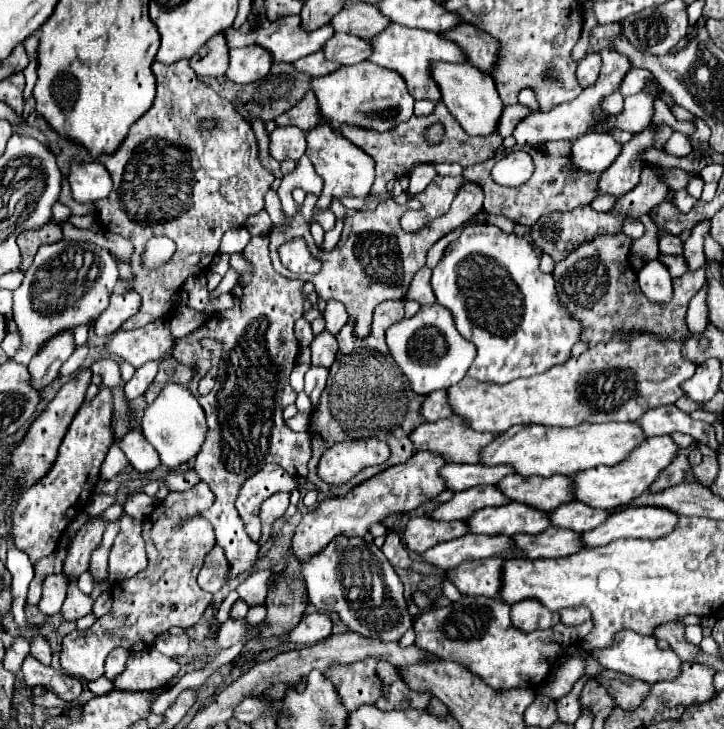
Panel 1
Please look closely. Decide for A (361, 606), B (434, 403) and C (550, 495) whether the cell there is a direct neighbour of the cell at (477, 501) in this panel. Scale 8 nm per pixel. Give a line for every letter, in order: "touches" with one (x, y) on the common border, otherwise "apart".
A: apart
B: apart
C: touches (503, 492)

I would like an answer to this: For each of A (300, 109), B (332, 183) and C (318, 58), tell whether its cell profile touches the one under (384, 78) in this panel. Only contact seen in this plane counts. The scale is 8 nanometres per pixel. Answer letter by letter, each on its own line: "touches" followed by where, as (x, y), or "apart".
A: touches (317, 103)
B: touches (331, 125)
C: touches (329, 72)

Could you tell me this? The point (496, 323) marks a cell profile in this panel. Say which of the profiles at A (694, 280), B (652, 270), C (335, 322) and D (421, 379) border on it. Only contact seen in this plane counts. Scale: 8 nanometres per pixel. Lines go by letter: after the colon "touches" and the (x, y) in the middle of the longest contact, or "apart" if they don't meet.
A: touches (564, 307)
B: apart
C: apart
D: touches (460, 333)

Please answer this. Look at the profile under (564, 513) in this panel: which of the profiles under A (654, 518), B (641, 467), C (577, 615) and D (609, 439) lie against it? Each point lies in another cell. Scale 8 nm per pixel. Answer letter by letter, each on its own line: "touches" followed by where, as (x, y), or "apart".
A: touches (599, 524)
B: touches (593, 506)
C: apart
D: apart

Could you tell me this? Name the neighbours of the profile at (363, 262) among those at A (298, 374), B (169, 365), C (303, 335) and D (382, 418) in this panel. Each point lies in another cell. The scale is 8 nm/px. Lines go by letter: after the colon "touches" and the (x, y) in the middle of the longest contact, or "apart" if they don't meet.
A: apart
B: apart
C: apart
D: touches (384, 301)

